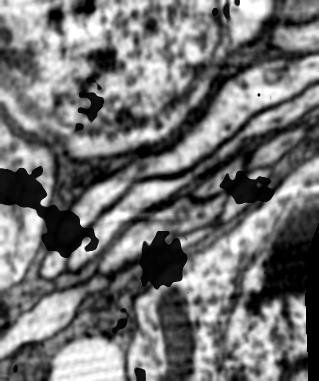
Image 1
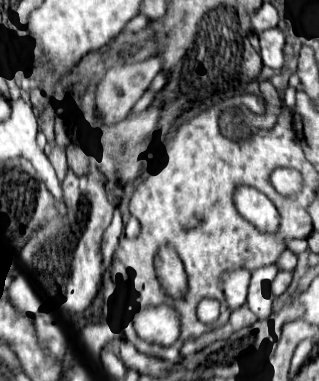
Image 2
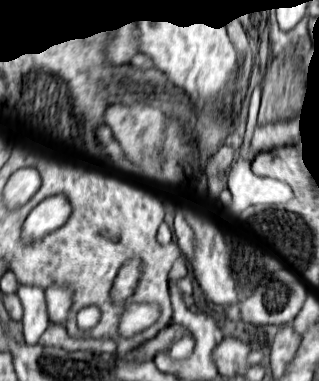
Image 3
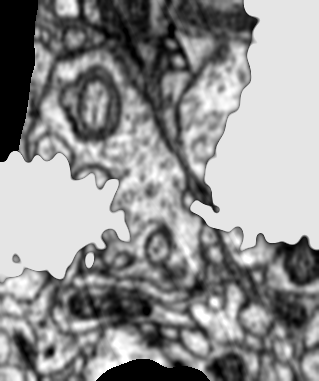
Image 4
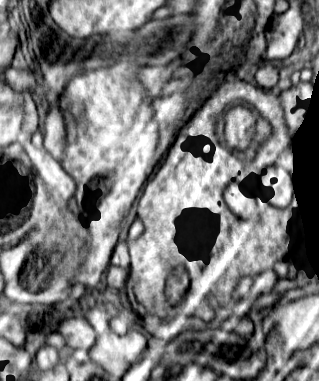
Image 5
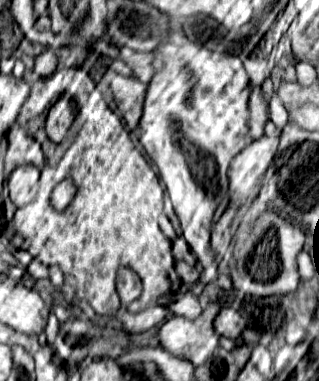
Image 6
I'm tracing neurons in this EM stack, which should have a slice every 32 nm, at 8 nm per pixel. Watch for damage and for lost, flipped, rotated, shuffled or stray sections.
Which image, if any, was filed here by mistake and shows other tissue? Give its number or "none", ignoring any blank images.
1

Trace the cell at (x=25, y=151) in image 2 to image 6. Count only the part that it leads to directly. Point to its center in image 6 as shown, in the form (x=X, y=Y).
(x=310, y=118)

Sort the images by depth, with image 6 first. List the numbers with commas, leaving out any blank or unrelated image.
6, 5, 4, 3, 2

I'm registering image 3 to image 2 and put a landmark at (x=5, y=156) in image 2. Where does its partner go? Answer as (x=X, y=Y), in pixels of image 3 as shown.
(x=268, y=200)

